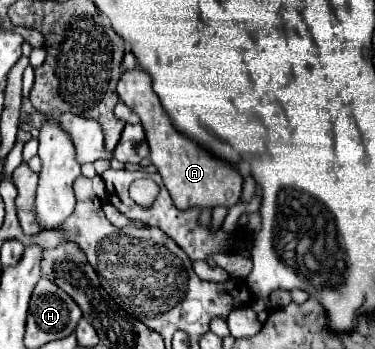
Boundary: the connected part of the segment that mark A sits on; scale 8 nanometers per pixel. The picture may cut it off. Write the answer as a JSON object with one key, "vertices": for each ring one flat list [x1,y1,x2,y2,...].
{"vertices":[[142,69,122,73,118,81,118,95,142,119,146,141,150,147,150,161,162,175,164,187,170,191,174,207,178,207,180,211,190,207,214,209,232,207,240,201,242,175,238,173,238,169,214,159,210,153,206,153,202,147,198,147,194,141,186,139,172,127,170,117,164,111,158,95,152,91,150,75,146,75]]}

